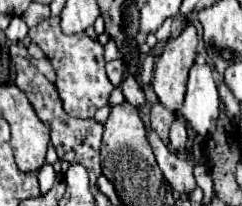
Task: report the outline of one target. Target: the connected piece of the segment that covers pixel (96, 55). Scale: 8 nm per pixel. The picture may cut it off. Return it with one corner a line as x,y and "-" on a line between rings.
50,17
32,27
28,35
46,53
56,69
56,89
60,93
64,111
72,117
94,117
94,113
108,103
108,95
114,89
104,71
104,47
86,33
64,35
58,17

